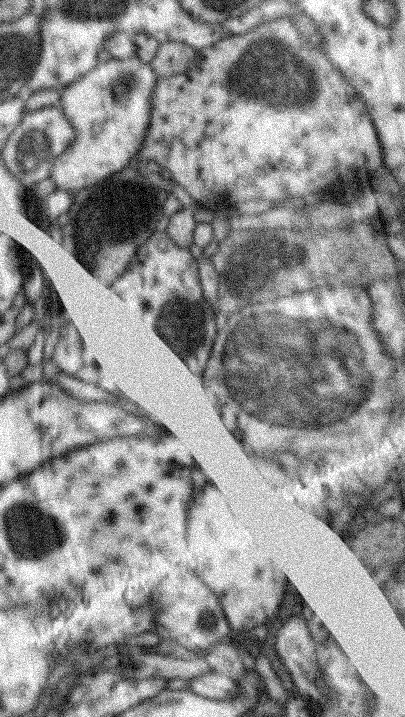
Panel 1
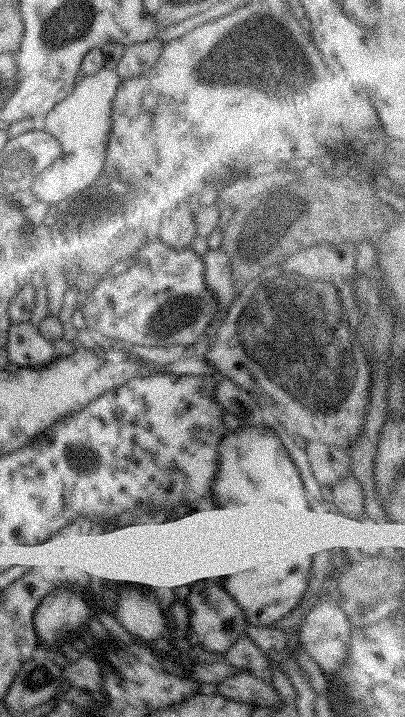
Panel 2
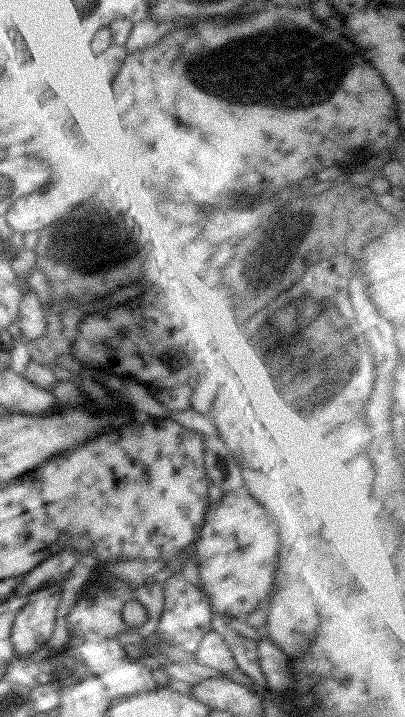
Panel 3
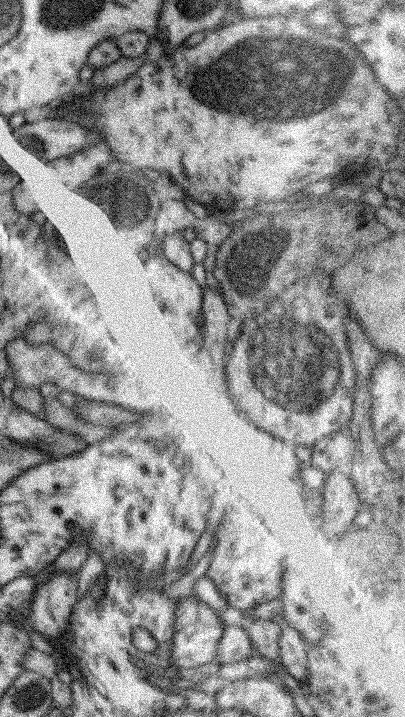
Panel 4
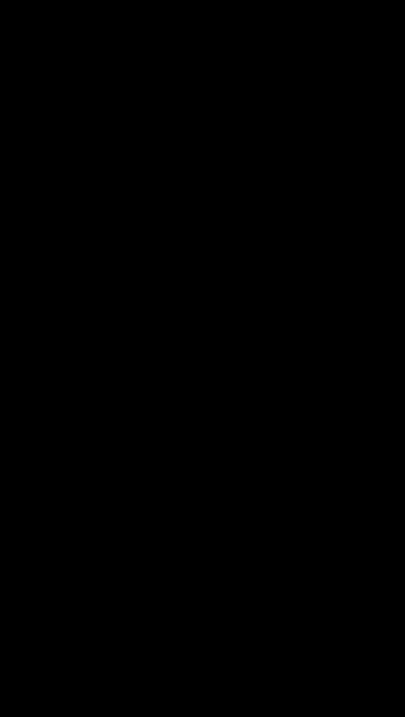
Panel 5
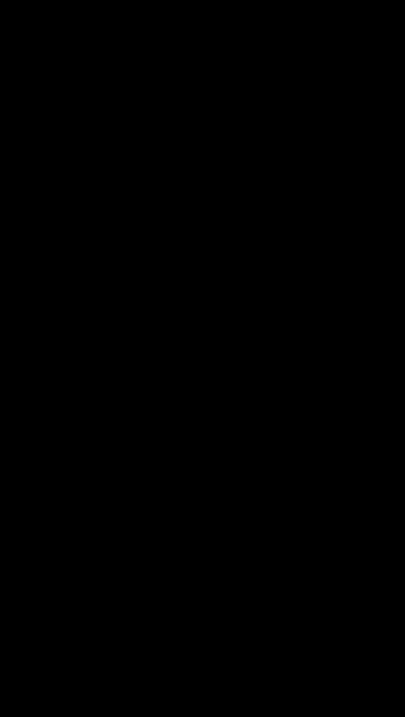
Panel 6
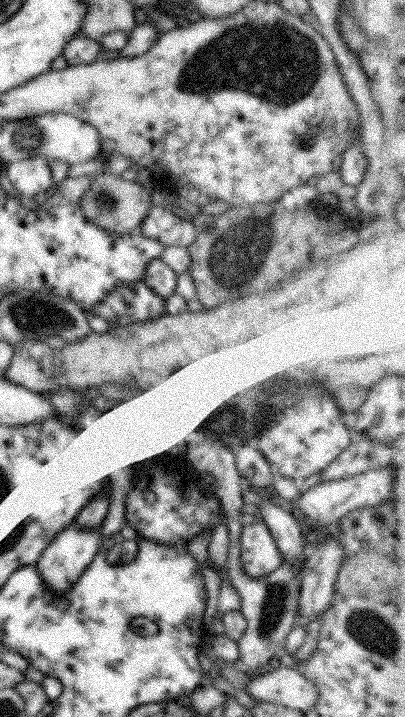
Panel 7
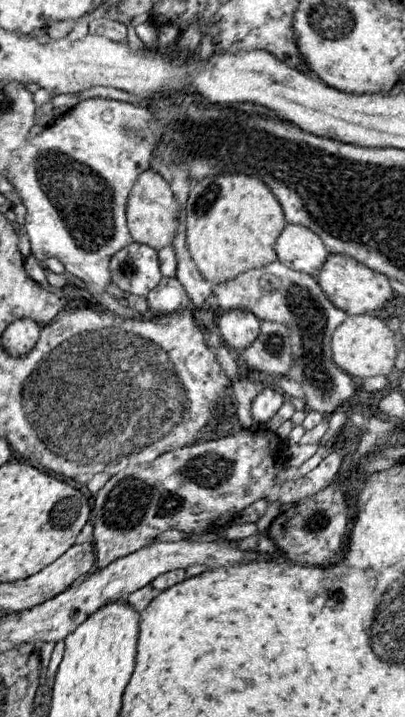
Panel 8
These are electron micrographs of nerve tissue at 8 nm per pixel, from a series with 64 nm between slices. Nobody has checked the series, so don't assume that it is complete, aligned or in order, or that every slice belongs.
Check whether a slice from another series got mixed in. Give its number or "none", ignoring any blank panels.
8

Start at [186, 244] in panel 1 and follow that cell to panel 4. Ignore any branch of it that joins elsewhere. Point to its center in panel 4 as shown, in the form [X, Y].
[177, 249]

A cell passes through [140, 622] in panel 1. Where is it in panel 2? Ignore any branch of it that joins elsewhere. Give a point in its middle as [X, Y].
[139, 680]

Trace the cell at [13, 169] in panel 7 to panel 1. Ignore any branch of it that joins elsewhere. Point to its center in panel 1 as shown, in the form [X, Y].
[112, 110]

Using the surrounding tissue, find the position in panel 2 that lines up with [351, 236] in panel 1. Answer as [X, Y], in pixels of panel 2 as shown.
[347, 192]

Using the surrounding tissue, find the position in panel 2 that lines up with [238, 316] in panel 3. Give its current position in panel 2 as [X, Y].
[234, 284]

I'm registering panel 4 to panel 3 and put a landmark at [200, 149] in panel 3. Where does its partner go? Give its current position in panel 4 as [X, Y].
[204, 155]

